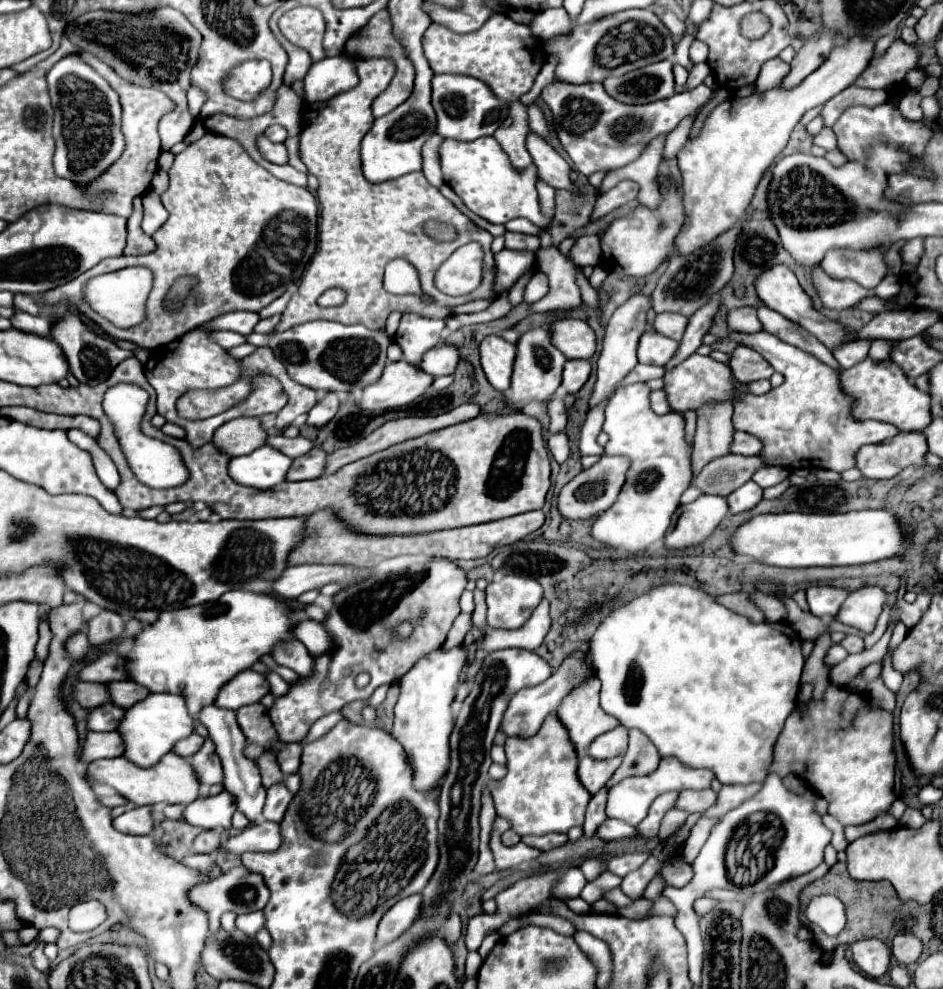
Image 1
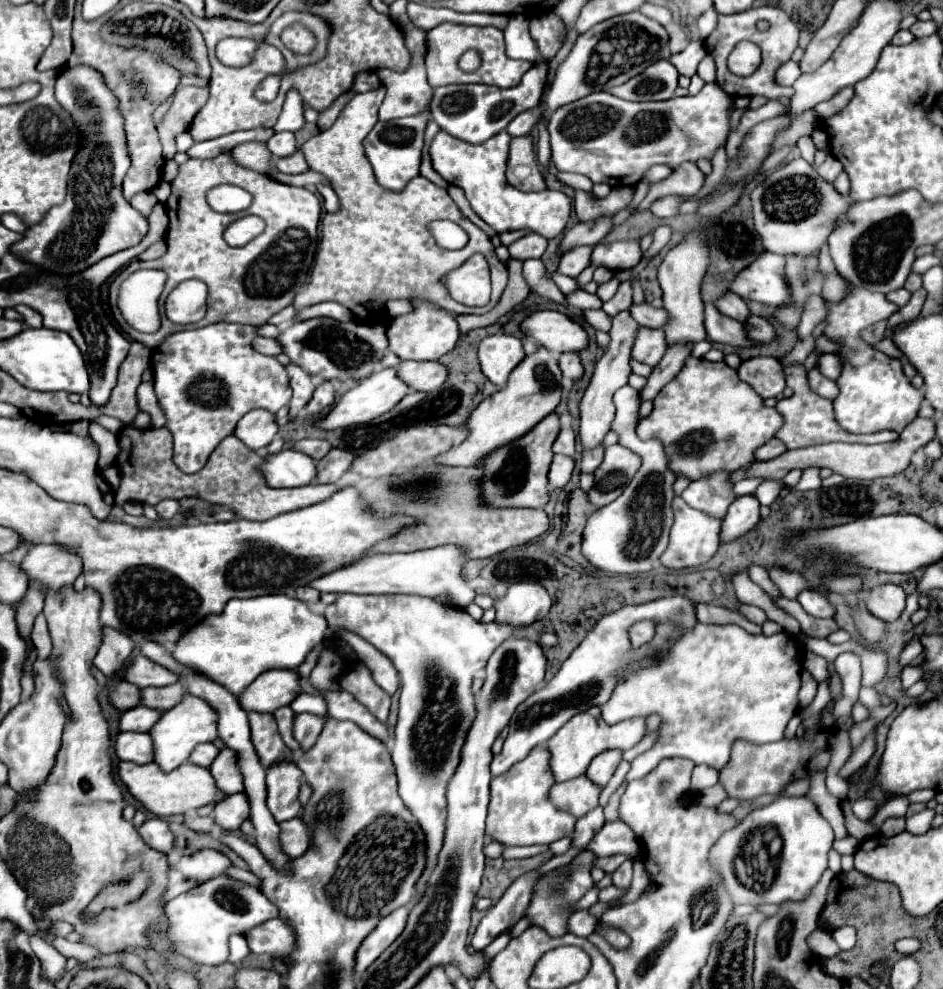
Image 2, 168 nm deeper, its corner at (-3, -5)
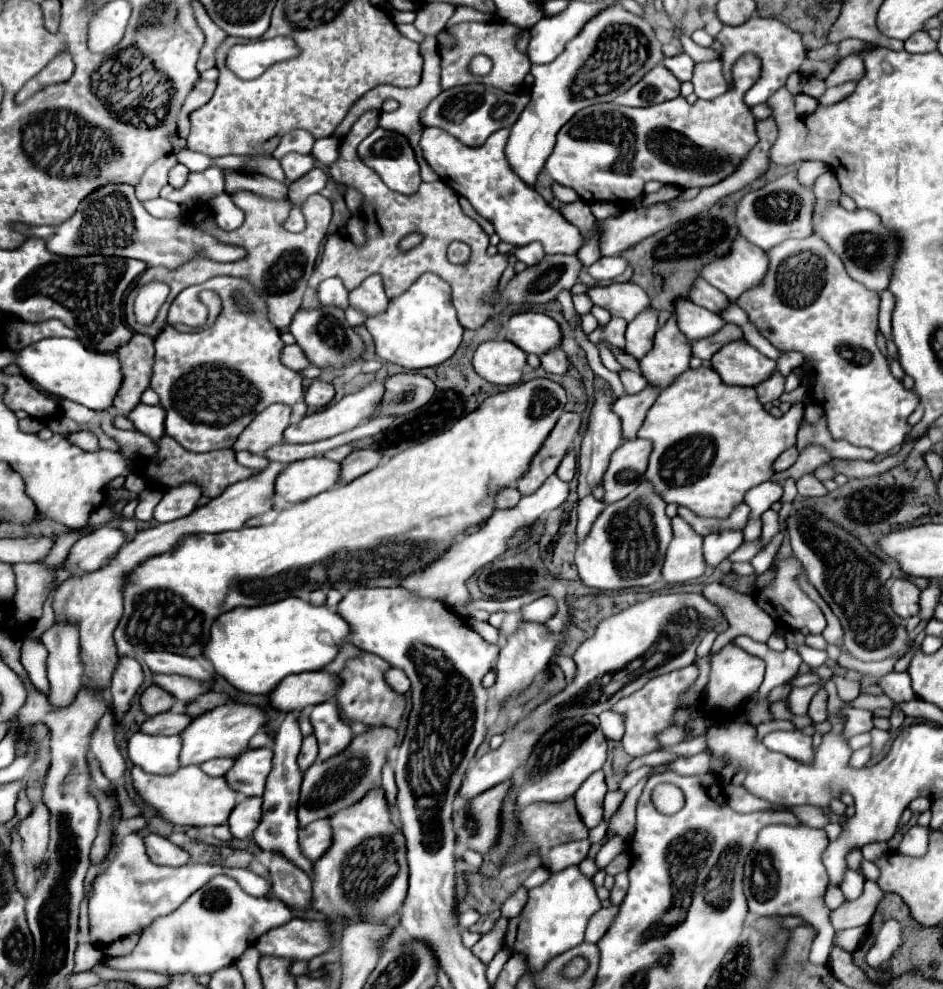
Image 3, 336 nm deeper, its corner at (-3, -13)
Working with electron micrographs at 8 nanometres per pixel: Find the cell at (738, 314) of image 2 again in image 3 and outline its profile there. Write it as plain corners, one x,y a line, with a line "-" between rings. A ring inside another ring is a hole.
704,278
696,280
696,288
692,288
690,300
694,304
700,304
700,306
716,312
716,314
720,314
722,310
726,310
730,306
728,296
724,296
718,288
712,288
712,284
708,284

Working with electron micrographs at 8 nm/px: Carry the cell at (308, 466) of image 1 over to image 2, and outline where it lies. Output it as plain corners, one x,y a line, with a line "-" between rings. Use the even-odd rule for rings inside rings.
332,448
322,460
318,460
316,482
318,484
334,484
334,482
338,482
348,472
354,458
356,456
352,452
348,452
348,450

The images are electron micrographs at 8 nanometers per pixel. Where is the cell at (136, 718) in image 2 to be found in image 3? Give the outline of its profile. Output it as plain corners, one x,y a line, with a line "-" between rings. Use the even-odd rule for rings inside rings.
168,710
168,712
160,712
156,716
148,716
142,726
140,726
140,732
142,734
150,734
150,736
156,736
156,734
162,734
162,736
172,736
172,734
178,734
180,728
184,728
184,724
190,720
190,716
184,716
180,712
174,712
174,710

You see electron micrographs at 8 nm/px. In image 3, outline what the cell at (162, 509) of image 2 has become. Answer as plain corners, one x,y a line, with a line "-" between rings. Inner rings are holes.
182,484
180,488
168,488
154,510
154,520
170,522
170,520
188,516
196,508
196,502
200,500
200,496
202,492
196,484

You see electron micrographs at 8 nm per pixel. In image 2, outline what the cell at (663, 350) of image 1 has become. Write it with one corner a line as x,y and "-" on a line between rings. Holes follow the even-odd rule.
638,328
634,346
632,346
632,358
638,362
644,362
648,366
654,366
660,362
664,352
668,350
664,332
662,330
652,330
652,328

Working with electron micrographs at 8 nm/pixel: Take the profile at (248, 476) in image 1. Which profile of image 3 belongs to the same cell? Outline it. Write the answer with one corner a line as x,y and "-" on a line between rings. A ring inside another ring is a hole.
306,458
290,462
275,481
274,501
277,508
308,500
338,482
340,464
326,458

